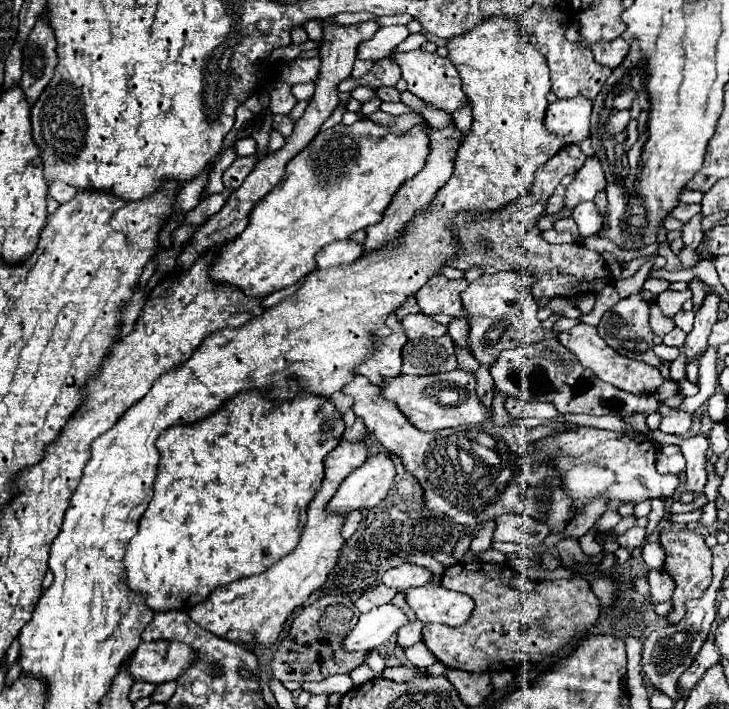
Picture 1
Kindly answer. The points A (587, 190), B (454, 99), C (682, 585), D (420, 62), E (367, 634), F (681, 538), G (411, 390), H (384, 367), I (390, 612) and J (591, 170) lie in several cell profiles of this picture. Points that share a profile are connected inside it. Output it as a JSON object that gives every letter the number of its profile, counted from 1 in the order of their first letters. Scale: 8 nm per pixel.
{"A":1,"B":2,"C":3,"D":2,"E":4,"F":3,"G":5,"H":6,"I":4,"J":1}

